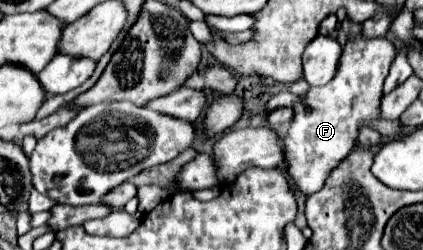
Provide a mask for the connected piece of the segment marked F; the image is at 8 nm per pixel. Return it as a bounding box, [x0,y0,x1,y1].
[284,34,404,194]

